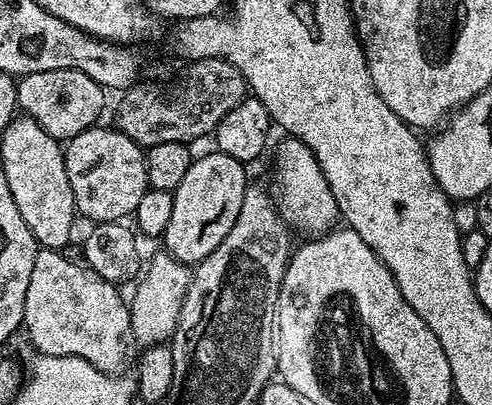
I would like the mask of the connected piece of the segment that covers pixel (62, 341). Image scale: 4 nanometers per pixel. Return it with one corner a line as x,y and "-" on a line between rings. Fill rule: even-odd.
38,248
35,268
31,271
31,283
27,283
24,332
29,332
38,354
46,357
82,357
99,367
104,373
120,374
125,365
125,336
131,330
129,305
121,298
114,282
103,279
80,260
68,261
64,252

